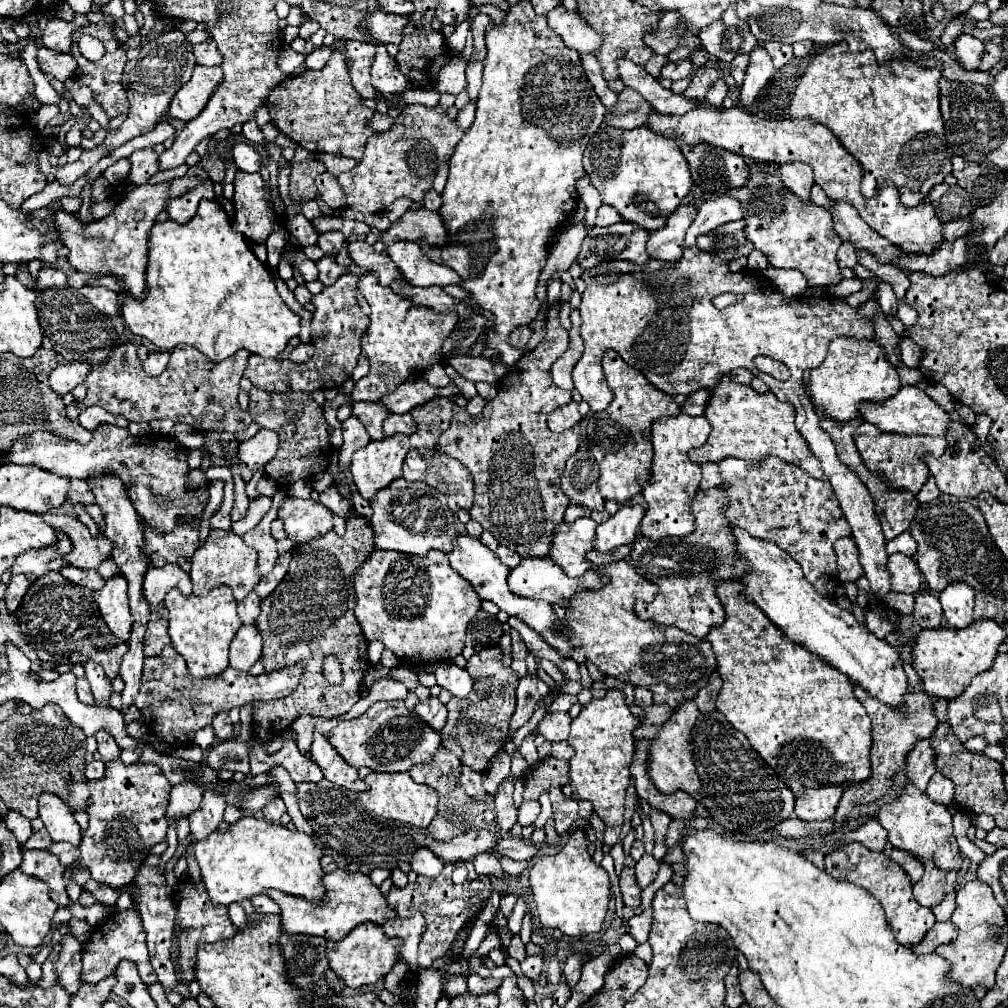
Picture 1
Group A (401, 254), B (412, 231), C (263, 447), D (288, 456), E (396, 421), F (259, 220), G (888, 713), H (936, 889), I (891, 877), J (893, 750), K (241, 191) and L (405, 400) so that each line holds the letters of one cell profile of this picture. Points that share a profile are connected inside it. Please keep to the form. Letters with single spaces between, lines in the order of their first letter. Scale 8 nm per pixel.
A
B
C
D
E
F K
G J
H
I
L

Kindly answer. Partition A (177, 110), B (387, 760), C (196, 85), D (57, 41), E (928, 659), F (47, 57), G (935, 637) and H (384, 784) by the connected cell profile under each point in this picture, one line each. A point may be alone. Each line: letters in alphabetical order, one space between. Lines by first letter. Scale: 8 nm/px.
A C
B
D
E G
F
H

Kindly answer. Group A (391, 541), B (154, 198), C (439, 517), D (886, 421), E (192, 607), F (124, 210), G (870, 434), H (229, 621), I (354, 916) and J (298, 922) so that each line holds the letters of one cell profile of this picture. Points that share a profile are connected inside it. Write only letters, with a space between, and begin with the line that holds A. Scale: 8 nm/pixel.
A C
B F
D
E H
G
I J

